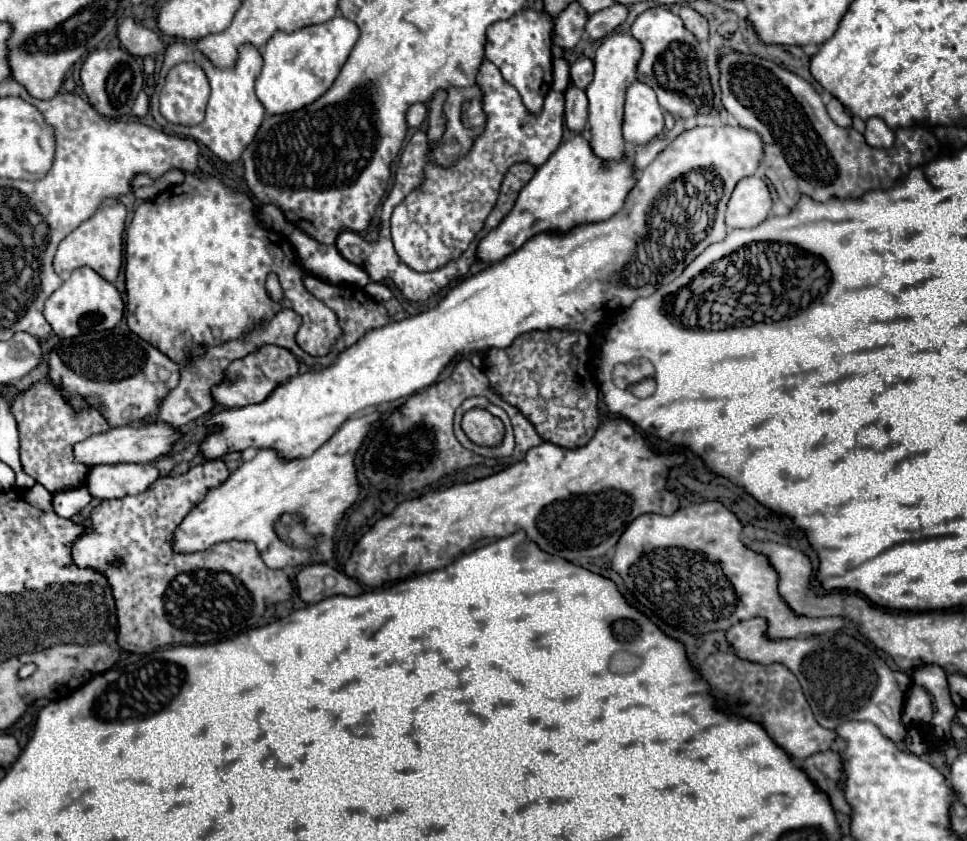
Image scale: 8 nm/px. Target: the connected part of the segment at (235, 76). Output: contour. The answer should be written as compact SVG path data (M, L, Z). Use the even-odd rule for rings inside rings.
M173 40L165 50L165 60L163 60L161 72L159 72L157 82L155 82L155 94L151 96L151 114L157 120L157 124L161 124L167 132L203 142L221 160L235 162L241 156L241 152L253 142L253 138L255 138L255 134L257 134L257 130L263 122L263 116L265 116L265 108L259 102L259 98L255 96L255 78L261 72L261 62L263 62L261 52L253 44L243 44L243 46L239 46L239 58L237 58L237 64L233 68L215 68L211 64L211 60L207 60L203 56L203 52L197 50L195 42ZM179 62L197 62L197 64L201 64L205 68L205 74L207 74L209 82L211 82L211 96L209 96L205 120L197 126L171 126L167 120L163 120L163 116L159 116L159 106L157 106L159 90L163 88L165 74L169 72L169 68L173 68Z

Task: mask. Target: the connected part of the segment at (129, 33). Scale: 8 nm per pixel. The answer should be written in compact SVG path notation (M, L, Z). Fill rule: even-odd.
M125 18L117 26L117 38L133 56L155 56L165 50L165 44L159 40L159 36L145 28L143 24L137 24L133 18Z

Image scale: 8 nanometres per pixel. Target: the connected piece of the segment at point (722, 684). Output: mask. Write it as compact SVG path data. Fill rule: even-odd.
M717 652L709 656L697 670L709 684L709 692L715 700L715 710L751 722L755 720L777 742L777 746L781 746L791 756L793 762L803 762L815 752L829 750L831 742L835 740L833 730L825 730L815 722L799 682L785 666L759 666L747 660L739 660L733 652Z

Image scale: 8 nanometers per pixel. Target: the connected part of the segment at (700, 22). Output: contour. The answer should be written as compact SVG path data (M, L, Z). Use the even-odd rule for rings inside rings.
M681 6L681 12L679 12L685 28L689 32L693 32L697 36L697 40L705 40L707 34L709 34L709 28L707 28L707 20L693 8L689 6Z

